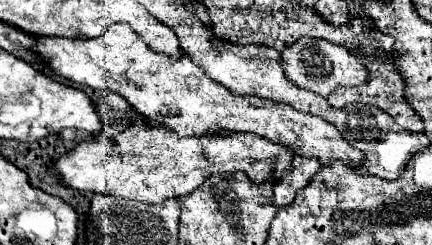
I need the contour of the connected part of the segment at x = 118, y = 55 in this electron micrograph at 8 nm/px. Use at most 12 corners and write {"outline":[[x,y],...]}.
{"outline":[[127,24],[37,36],[61,78],[181,138],[253,132],[323,166],[365,154],[327,120],[237,96]]}

